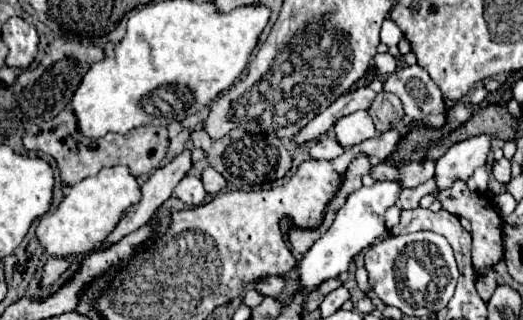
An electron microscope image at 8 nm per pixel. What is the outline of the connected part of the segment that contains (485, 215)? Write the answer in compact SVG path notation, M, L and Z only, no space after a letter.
M461 180L455 181L455 185L451 185L449 189L437 191L437 199L441 201L445 211L449 211L449 213L453 213L457 217L465 217L465 219L471 221L471 225L473 225L473 229L471 229L471 237L473 237L473 265L483 275L491 265L495 265L503 257L501 219L499 219L497 211L493 209L491 199L485 199L483 195L469 191L467 185Z

